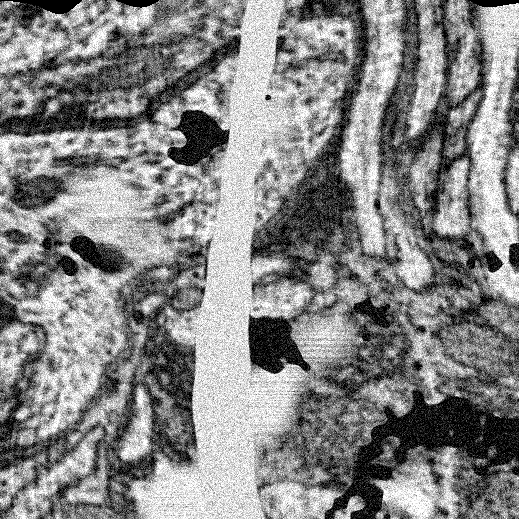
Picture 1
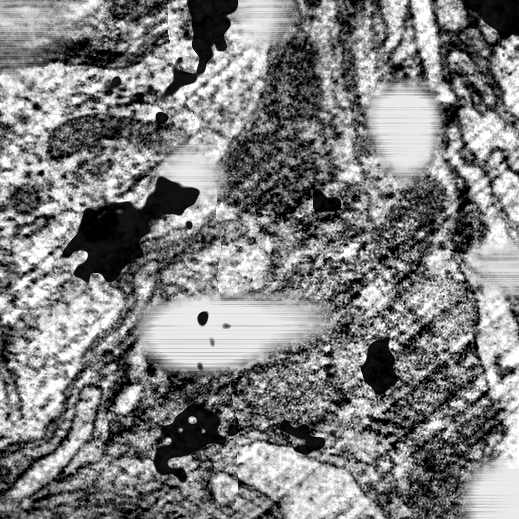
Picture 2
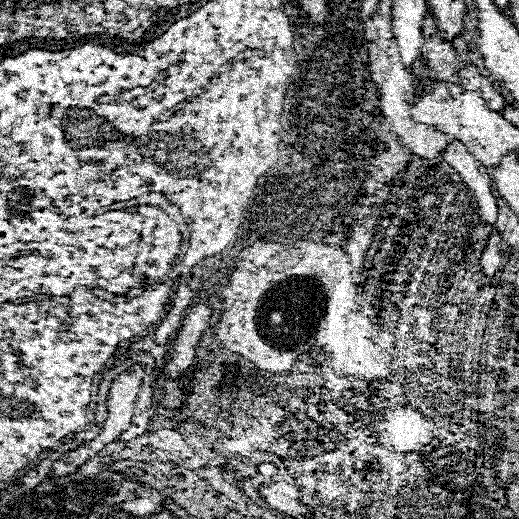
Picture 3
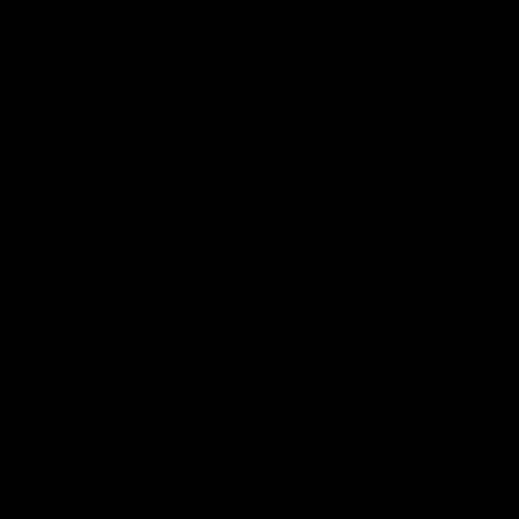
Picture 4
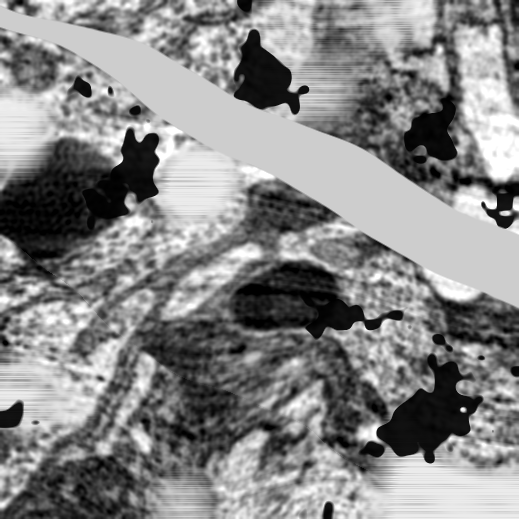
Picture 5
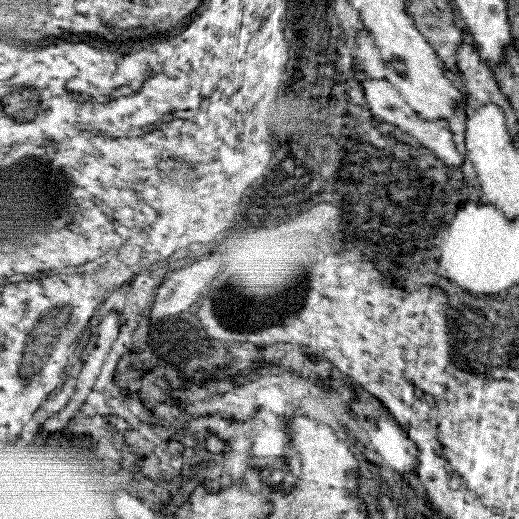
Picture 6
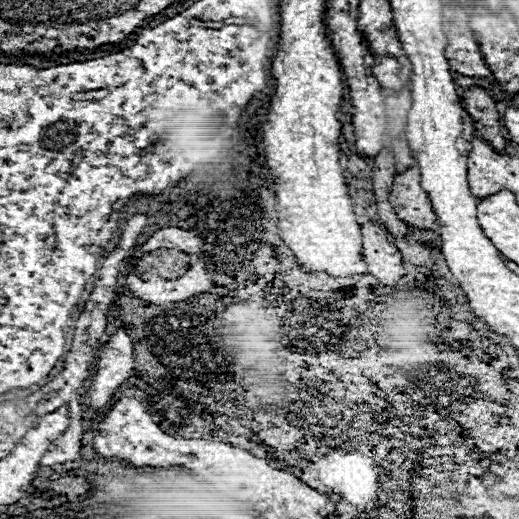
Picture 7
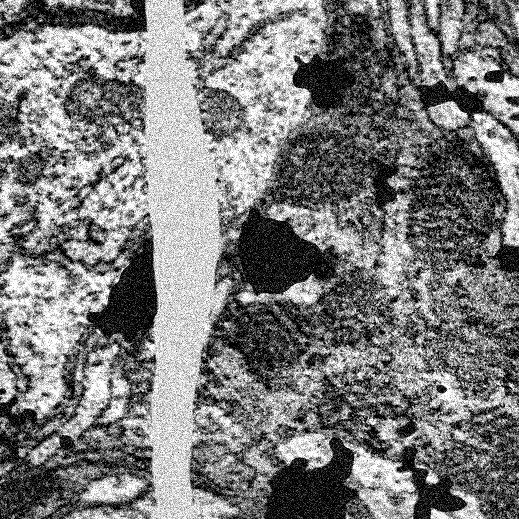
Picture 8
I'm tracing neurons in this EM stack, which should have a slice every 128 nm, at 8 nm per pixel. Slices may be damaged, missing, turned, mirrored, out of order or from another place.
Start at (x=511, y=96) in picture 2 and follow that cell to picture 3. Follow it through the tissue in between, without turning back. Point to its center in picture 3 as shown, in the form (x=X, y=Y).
(x=508, y=55)

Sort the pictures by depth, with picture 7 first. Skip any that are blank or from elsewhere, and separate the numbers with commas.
7, 1, 2, 8, 3, 6, 5

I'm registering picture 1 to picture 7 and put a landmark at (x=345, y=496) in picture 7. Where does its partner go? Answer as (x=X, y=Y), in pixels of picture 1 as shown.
(x=397, y=518)

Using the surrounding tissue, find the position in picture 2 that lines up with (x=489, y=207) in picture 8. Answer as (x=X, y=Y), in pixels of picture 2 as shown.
(x=443, y=222)

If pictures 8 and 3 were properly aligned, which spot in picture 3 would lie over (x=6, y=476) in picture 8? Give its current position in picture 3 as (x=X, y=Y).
(x=17, y=496)

